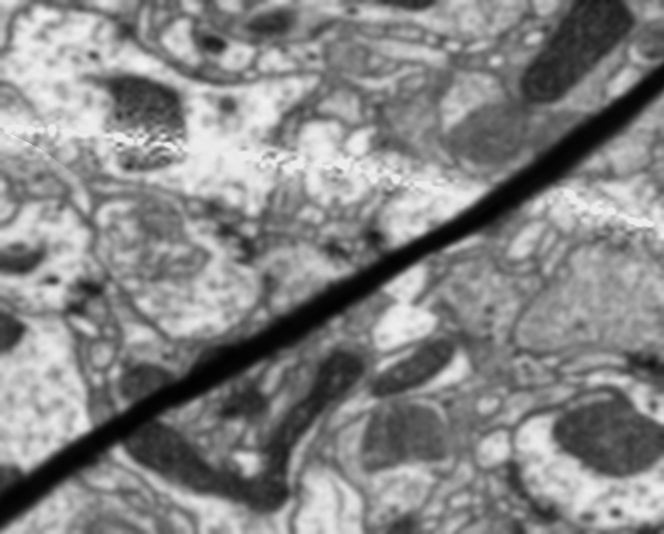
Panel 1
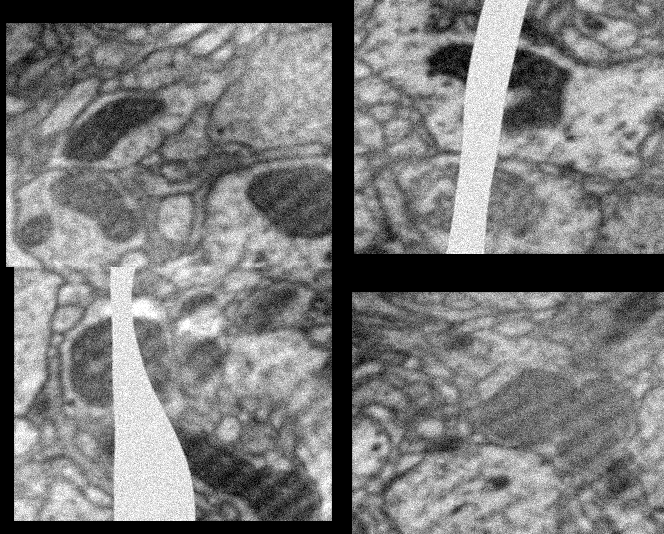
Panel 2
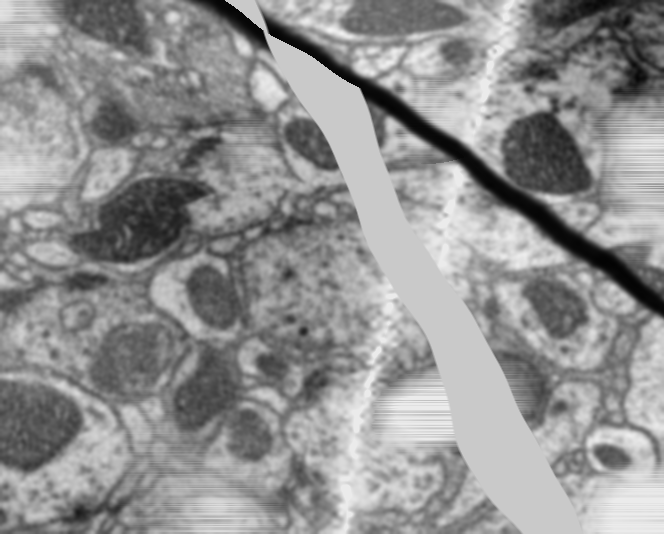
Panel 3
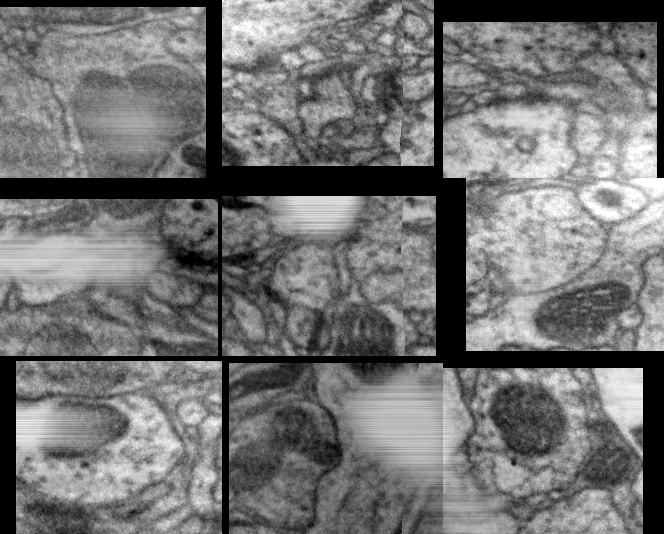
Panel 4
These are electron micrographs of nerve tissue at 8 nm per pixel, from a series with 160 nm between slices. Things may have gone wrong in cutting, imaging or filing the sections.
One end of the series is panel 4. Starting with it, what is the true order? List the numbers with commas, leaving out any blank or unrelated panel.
4, 2, 1, 3

